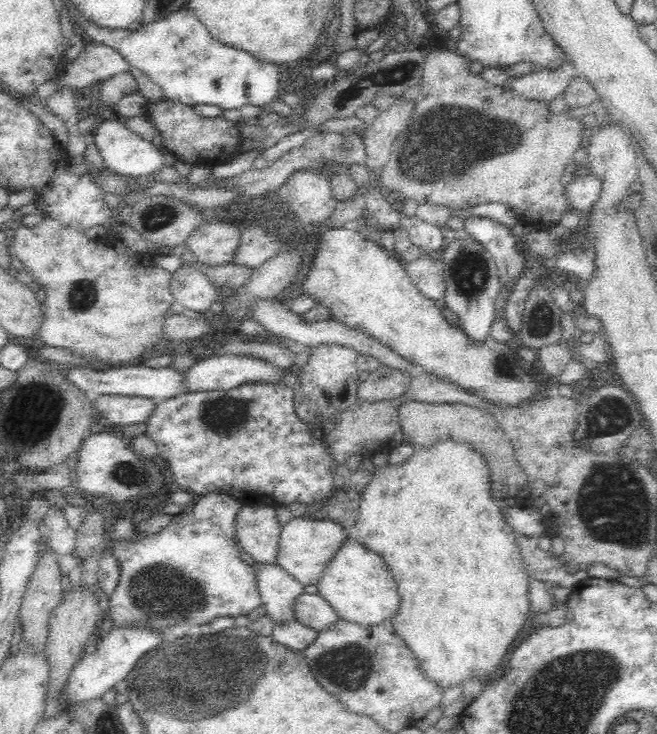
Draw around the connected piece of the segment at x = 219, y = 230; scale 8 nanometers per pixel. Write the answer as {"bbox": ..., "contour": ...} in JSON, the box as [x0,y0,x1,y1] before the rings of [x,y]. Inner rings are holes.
{"bbox":[185,224,240,266],"contour":[[[204,224],[194,230],[185,246],[193,256],[193,263],[200,266],[222,266],[236,258],[240,248],[240,228],[230,224]]]}

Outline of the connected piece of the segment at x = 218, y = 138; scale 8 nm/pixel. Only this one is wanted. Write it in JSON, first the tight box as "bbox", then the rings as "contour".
{"bbox":[144,101,242,169],"contour":[[[176,101],[151,102],[144,116],[150,117],[158,132],[162,133],[162,144],[178,161],[209,169],[231,161],[240,151],[242,134],[240,125],[220,117],[199,116],[193,106]]]}

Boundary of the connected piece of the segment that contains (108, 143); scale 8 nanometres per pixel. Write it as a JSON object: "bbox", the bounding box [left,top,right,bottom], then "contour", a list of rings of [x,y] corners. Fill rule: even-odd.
{"bbox":[92,120,164,181],"contour":[[[103,120],[92,133],[97,149],[102,155],[105,168],[124,178],[140,181],[141,177],[155,177],[163,168],[164,159],[161,149],[150,139],[145,139],[116,120]]]}

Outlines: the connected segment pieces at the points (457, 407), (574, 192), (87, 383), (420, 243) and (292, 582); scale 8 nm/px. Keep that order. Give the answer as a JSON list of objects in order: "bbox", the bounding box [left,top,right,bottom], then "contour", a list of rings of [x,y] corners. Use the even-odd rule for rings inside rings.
[{"bbox":[398,400,529,502],"contour":[[[408,400],[398,408],[398,415],[400,415],[398,439],[408,439],[419,447],[427,447],[440,439],[450,437],[470,443],[484,455],[486,463],[490,465],[490,480],[492,482],[496,482],[496,480],[504,482],[506,480],[506,484],[508,484],[506,490],[510,490],[510,492],[506,492],[505,500],[512,502],[517,497],[518,490],[516,490],[516,486],[522,486],[522,490],[525,490],[529,478],[526,477],[526,471],[515,457],[512,441],[504,433],[500,421],[486,408],[464,403],[432,404]]]},{"bbox":[566,174,603,215],"contour":[[[596,174],[580,176],[573,180],[566,186],[566,196],[570,198],[569,209],[585,215],[600,198],[602,186],[603,178]]]},{"bbox":[65,365,188,401],"contour":[[[87,365],[79,368],[65,367],[68,380],[76,383],[82,391],[94,395],[119,394],[130,396],[143,396],[155,401],[166,401],[169,398],[188,393],[188,381],[186,381],[186,370],[174,368],[174,366],[150,367],[146,365],[126,365],[122,367],[98,370]]]},{"bbox":[398,209,444,253],"contour":[[[400,209],[398,213],[400,213],[400,224],[406,229],[416,248],[420,248],[426,253],[432,252],[432,250],[443,251],[444,238],[438,225],[428,224],[417,216],[406,216]]]},{"bbox":[254,564,304,624],"contour":[[[254,564],[256,567],[258,587],[262,602],[265,606],[264,613],[268,614],[275,624],[290,624],[296,622],[296,598],[304,593],[302,585],[294,576],[288,575],[286,570],[278,564],[262,565]]]}]

